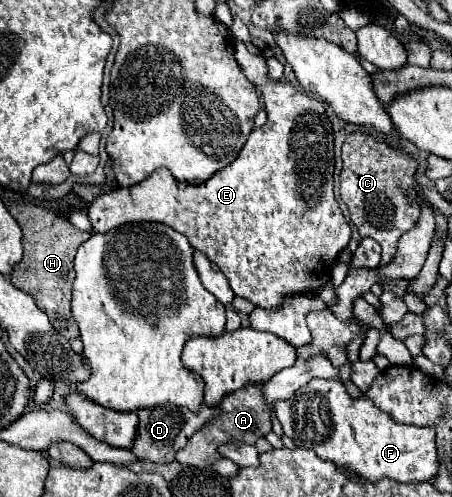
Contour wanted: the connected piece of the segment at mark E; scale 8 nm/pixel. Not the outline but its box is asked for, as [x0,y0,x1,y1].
[89,41,351,309]

